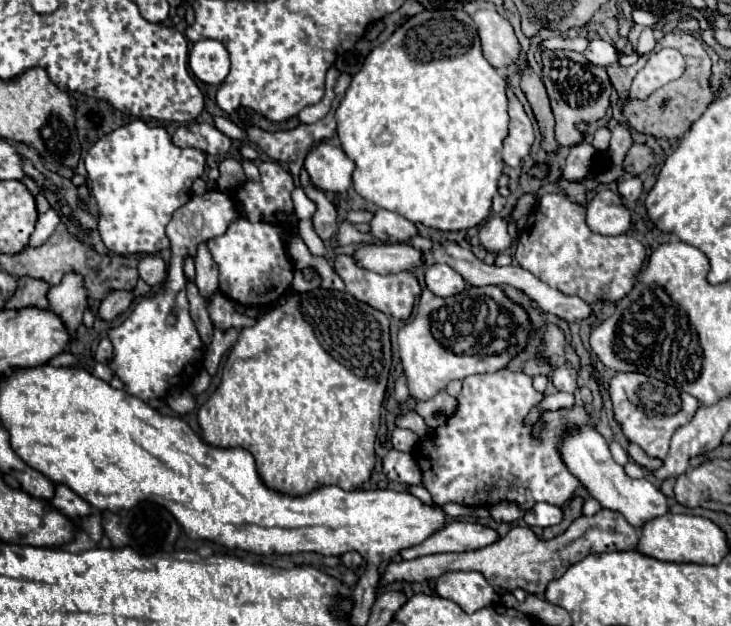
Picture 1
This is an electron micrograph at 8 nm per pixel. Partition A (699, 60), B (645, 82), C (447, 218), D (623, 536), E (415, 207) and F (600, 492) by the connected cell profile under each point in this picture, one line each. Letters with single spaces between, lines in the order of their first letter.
A
B
C E
D
F

